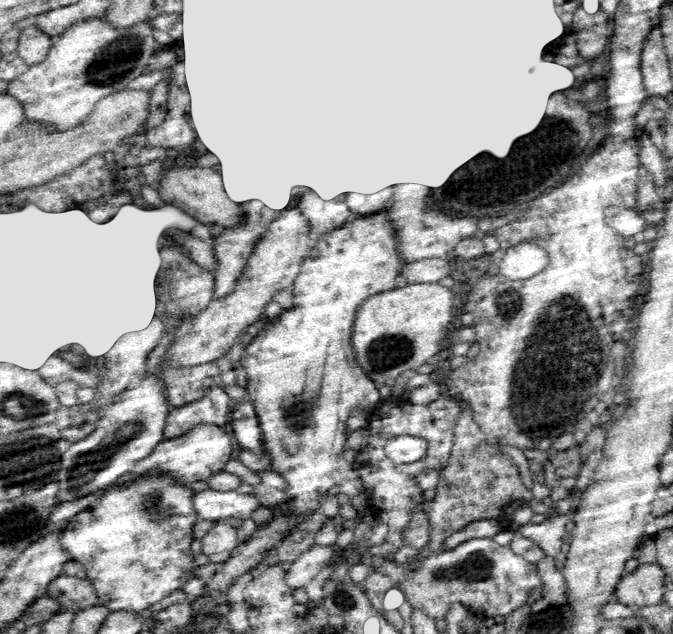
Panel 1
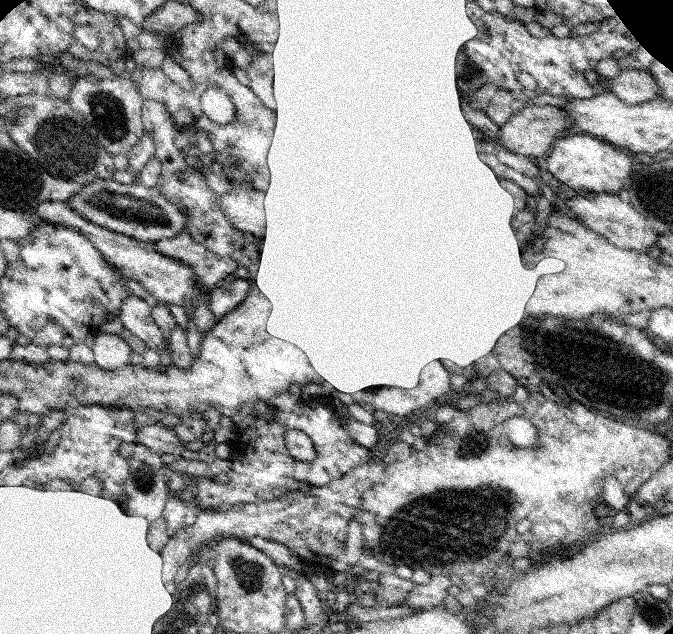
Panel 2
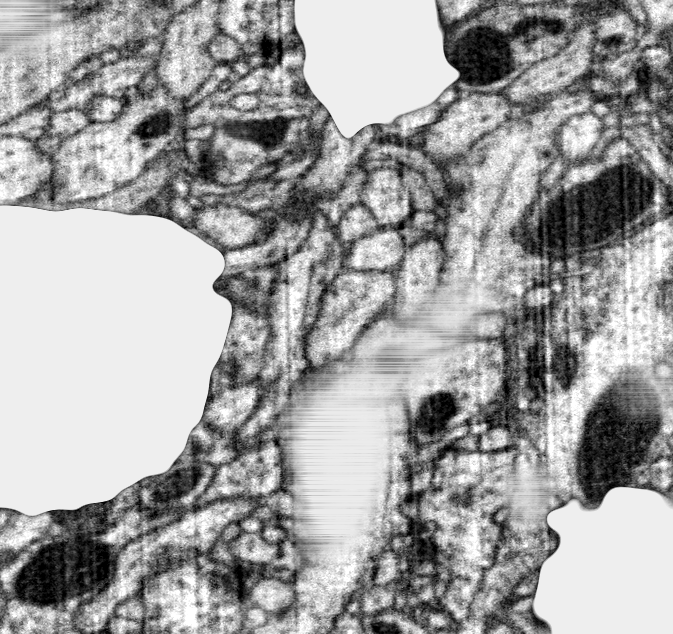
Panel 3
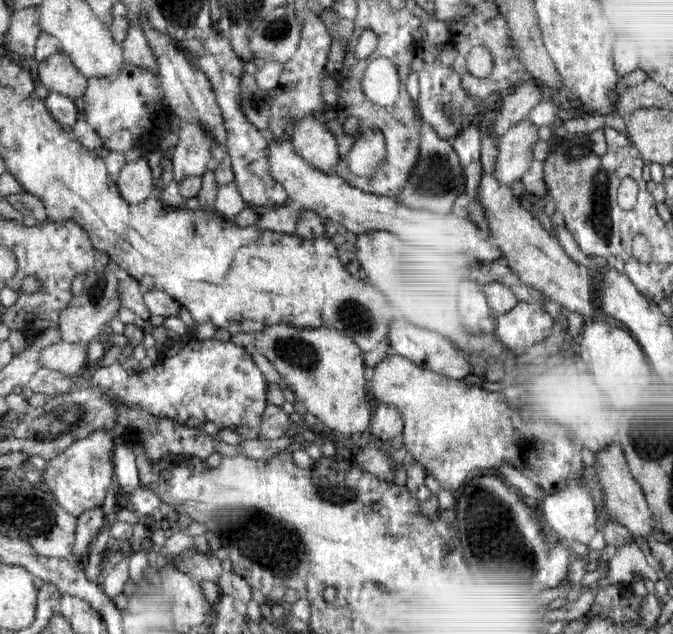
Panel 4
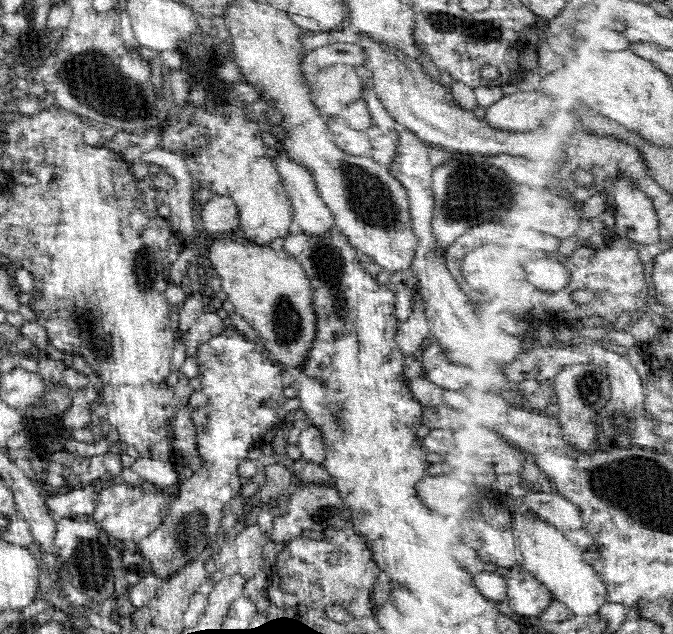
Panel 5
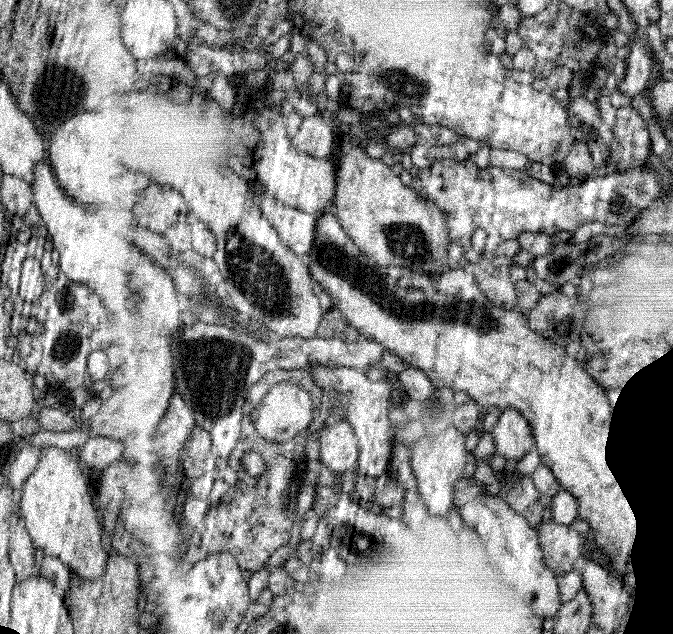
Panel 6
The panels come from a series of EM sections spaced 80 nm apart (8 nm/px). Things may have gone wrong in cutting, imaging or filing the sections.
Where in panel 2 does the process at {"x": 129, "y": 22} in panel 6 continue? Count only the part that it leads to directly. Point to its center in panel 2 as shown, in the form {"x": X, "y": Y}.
{"x": 664, "y": 325}

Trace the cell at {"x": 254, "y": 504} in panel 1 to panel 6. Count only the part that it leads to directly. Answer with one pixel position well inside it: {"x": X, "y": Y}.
{"x": 439, "y": 460}

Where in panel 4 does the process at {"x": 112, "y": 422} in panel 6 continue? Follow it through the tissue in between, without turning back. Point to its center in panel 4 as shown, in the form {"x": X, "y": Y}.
{"x": 513, "y": 155}

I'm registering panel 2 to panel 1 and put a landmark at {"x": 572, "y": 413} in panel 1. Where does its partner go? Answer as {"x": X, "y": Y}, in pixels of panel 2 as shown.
{"x": 428, "y": 560}

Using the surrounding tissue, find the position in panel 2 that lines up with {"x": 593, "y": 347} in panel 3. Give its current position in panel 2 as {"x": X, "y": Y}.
{"x": 499, "y": 458}

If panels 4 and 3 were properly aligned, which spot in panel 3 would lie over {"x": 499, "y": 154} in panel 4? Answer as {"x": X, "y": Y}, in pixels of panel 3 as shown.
{"x": 216, "y": 234}

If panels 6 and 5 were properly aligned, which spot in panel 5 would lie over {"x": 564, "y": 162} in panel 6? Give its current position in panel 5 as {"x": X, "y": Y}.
{"x": 168, "y": 460}

